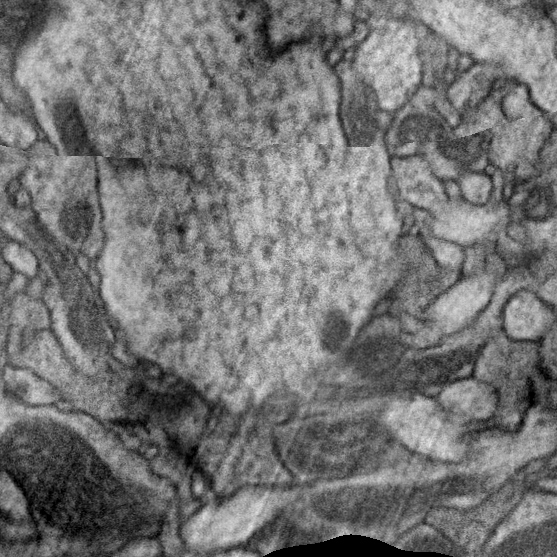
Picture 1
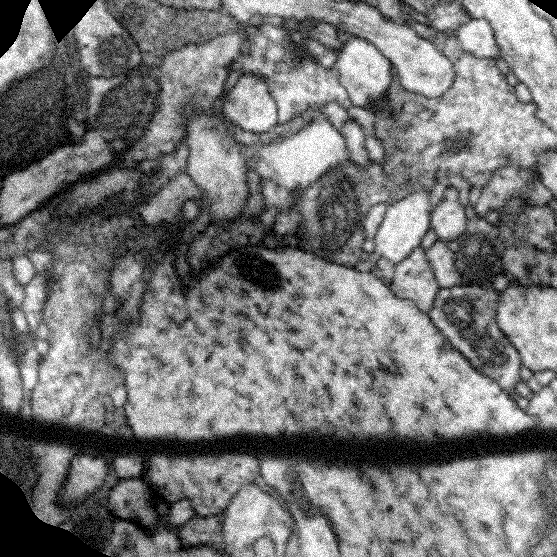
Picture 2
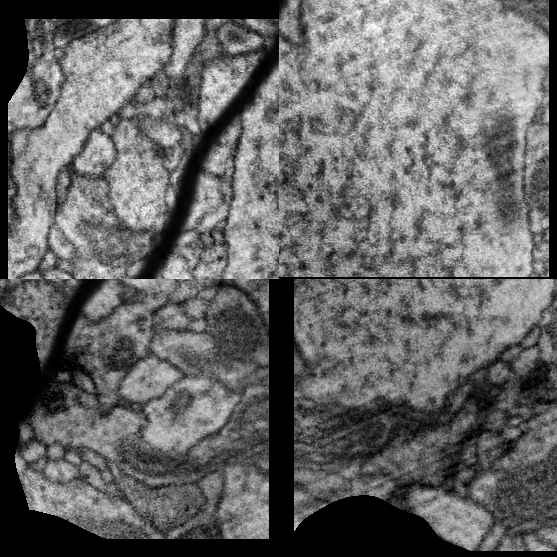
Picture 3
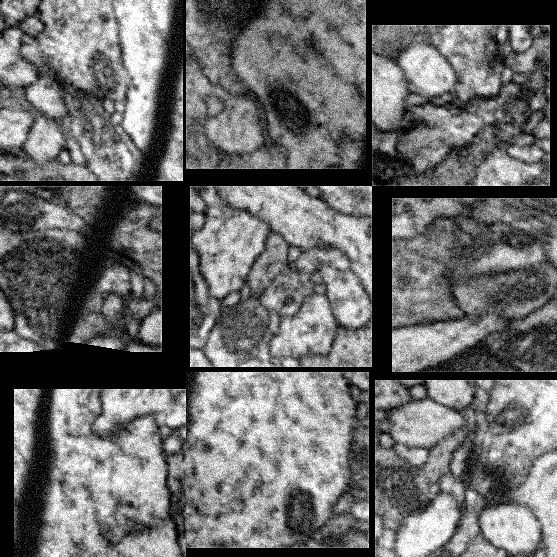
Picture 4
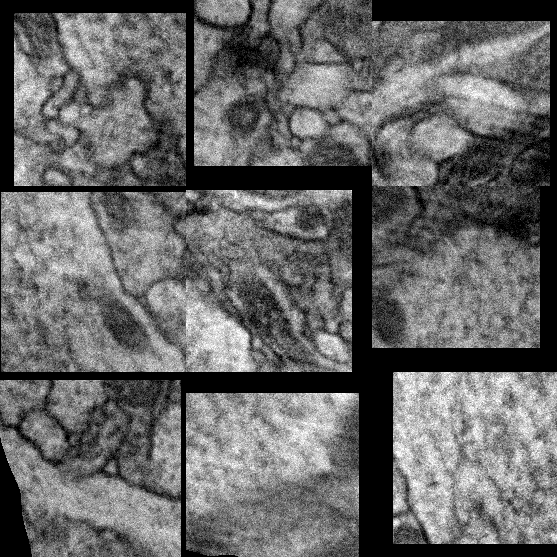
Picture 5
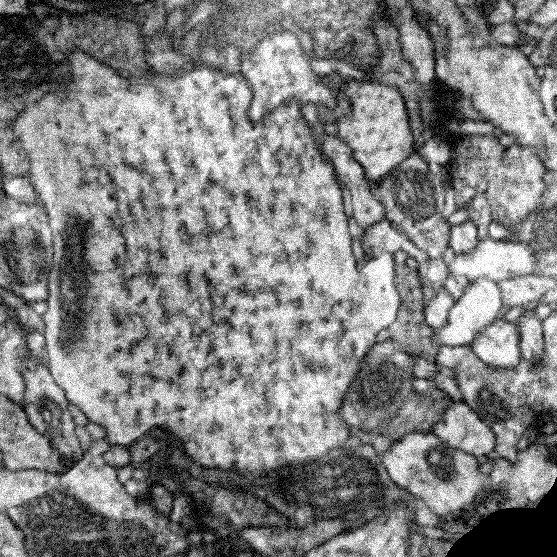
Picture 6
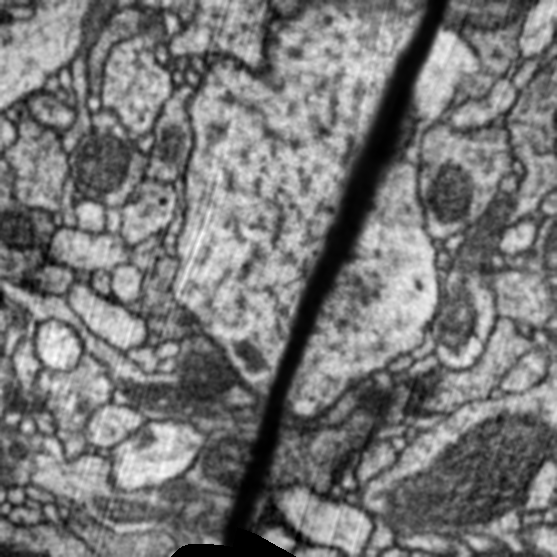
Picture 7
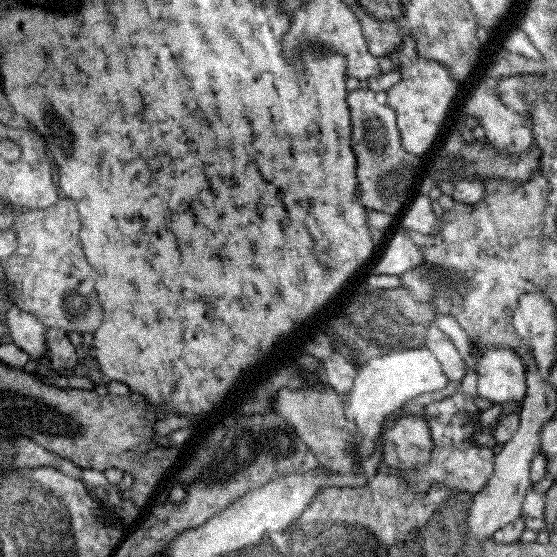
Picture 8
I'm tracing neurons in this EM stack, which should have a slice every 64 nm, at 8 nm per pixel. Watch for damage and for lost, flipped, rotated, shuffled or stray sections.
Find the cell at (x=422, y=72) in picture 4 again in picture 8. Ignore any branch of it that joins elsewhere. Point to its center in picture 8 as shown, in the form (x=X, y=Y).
(x=407, y=444)

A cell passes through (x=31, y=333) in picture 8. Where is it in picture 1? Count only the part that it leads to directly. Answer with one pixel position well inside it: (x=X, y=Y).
(x=23, y=261)

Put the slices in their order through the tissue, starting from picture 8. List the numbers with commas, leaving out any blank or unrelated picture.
8, 2, 4, 5, 1, 7, 3, 6

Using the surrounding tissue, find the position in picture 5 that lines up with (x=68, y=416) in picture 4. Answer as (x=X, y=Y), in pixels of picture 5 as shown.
(x=174, y=93)

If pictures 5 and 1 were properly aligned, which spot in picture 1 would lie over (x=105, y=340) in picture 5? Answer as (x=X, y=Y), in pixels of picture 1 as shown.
(x=86, y=104)

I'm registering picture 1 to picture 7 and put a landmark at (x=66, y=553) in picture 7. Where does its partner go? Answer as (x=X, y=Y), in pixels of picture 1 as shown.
(x=528, y=523)

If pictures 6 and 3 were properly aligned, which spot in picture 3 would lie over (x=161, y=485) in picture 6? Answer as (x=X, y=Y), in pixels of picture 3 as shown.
(x=486, y=432)

